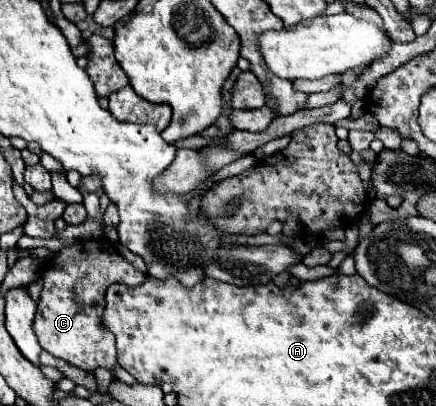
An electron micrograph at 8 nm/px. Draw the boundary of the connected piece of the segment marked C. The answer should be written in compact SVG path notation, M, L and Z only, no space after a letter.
M92 239L90 243L78 243L66 247L56 255L42 273L42 295L34 319L36 337L44 351L54 357L72 363L74 367L94 373L98 367L114 373L118 367L116 359L116 337L102 325L102 313L106 307L106 289L112 283L124 283L128 287L138 287L146 281L146 273L136 271L128 261L124 261L116 247L106 239Z

